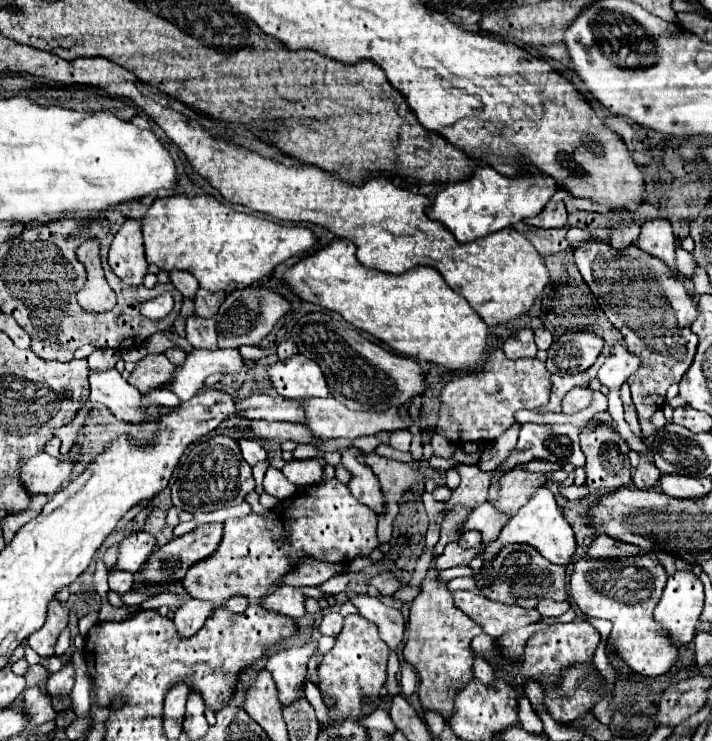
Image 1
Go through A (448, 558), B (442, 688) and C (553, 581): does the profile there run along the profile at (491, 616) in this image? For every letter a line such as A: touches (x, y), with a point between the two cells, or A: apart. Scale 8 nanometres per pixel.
A: apart
B: touches (467, 614)
C: touches (508, 604)

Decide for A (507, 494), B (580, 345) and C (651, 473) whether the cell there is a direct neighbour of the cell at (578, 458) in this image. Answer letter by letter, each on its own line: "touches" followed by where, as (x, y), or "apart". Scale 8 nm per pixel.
A: touches (499, 483)
B: apart
C: apart

